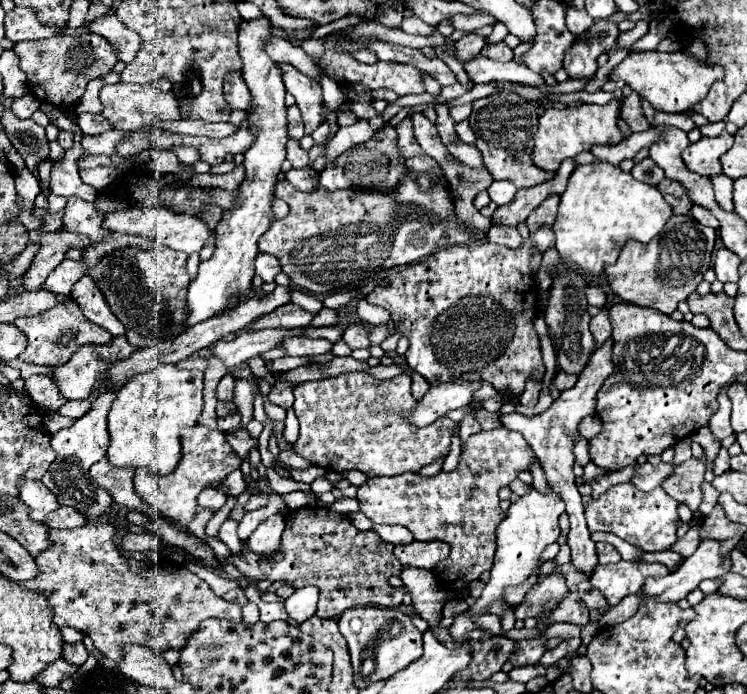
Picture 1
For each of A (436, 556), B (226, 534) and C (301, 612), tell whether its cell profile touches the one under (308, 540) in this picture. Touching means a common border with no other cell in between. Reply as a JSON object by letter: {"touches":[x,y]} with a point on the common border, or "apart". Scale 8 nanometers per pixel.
{"A":{"touches":[396,556]},"B":{"touches":[239,551]},"C":{"touches":[317,597]}}

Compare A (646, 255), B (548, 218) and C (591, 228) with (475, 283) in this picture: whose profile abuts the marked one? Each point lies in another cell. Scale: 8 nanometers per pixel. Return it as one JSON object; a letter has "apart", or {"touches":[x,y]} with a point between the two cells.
{"A":"apart","B":{"touches":[541,227]},"C":{"touches":[554,235]}}

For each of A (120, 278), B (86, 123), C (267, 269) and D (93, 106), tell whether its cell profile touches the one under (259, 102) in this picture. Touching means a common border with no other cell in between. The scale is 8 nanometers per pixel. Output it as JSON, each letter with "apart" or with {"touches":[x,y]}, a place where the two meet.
{"A":{"touches":[187,304]},"B":"apart","C":{"touches":[254,263]},"D":"apart"}

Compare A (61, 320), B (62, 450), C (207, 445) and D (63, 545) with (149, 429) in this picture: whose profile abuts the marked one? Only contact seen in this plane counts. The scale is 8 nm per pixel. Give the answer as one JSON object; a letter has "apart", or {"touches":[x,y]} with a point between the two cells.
{"A":"apart","B":{"touches":[106,425]},"C":{"touches":[178,460]},"D":"apart"}

